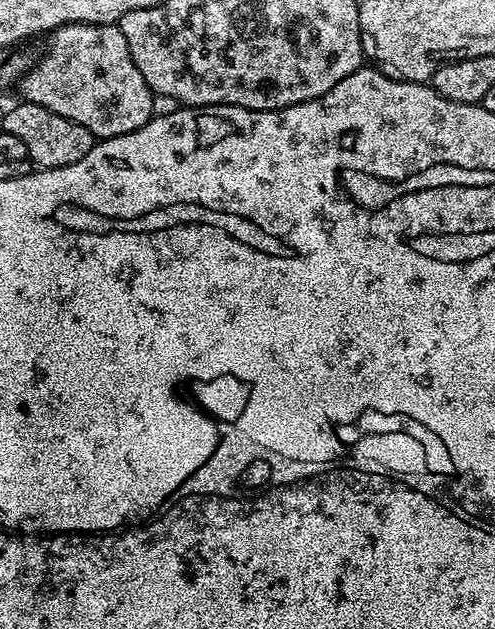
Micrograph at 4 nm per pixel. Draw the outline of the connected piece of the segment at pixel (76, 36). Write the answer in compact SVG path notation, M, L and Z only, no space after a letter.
M78 22L50 31L49 38L51 51L17 84L22 101L41 104L41 108L89 128L99 140L133 132L153 117L153 92L145 84L145 76L137 72L118 25Z

